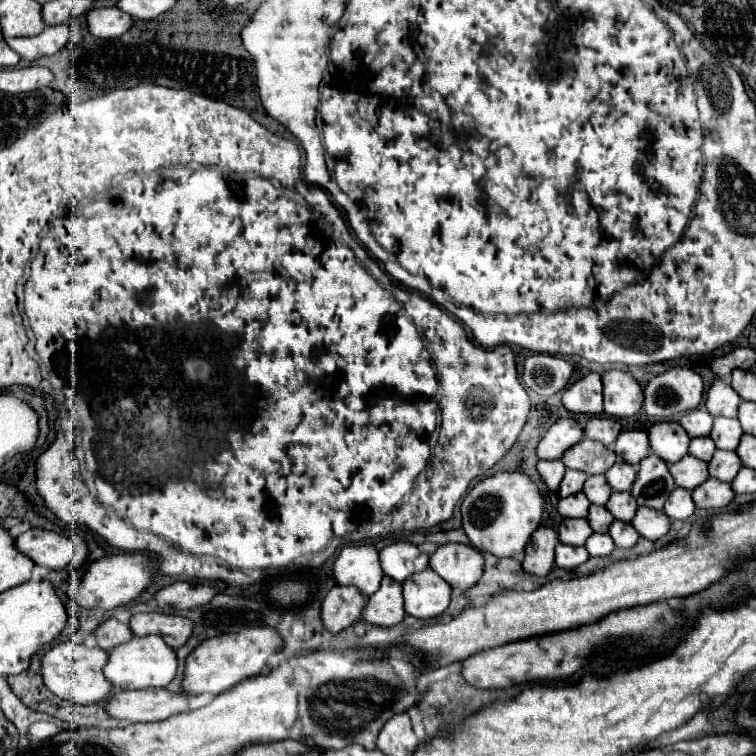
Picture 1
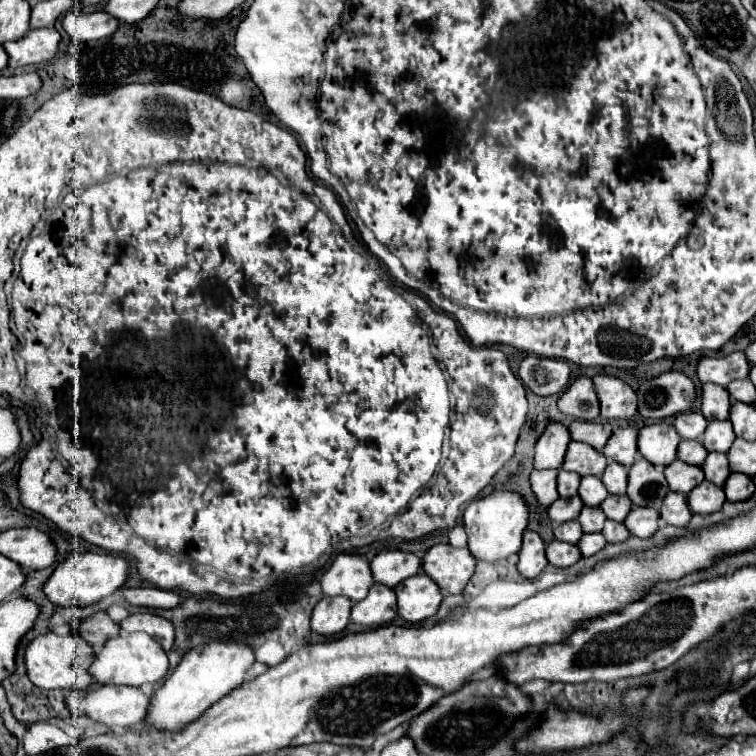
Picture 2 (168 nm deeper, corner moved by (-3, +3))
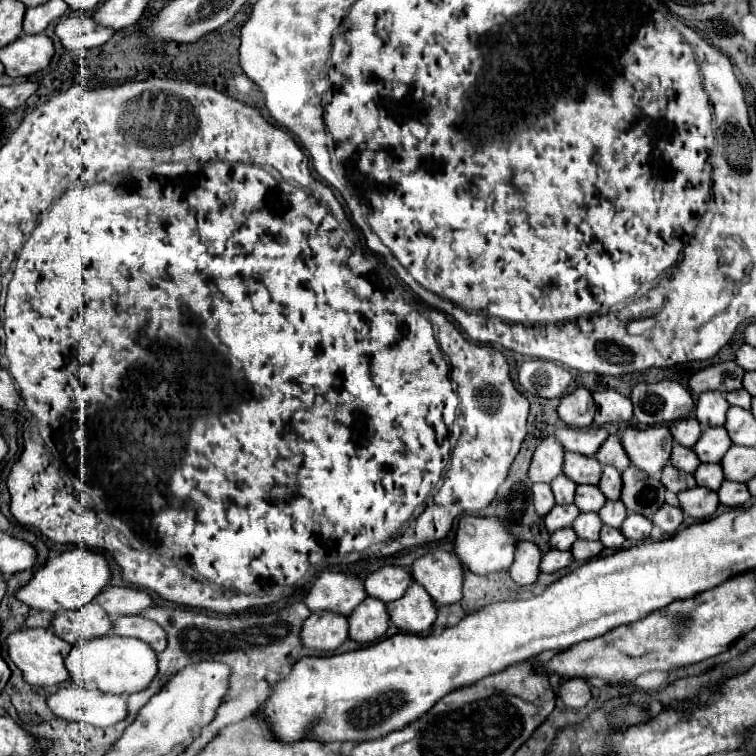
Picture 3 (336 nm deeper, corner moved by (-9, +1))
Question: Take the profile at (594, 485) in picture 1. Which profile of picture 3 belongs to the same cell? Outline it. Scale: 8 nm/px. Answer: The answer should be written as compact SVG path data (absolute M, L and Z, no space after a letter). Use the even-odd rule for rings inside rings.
M596 484L578 486L578 490L576 490L576 506L580 508L580 512L598 512L604 506L604 502L606 502L606 498L604 498L602 490Z

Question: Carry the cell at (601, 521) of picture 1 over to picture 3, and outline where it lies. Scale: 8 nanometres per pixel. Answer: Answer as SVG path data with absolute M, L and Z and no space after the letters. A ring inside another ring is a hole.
M582 512L582 514L576 518L576 522L572 524L572 528L574 528L574 532L578 534L578 538L582 538L582 540L598 540L602 522L600 522L598 514Z

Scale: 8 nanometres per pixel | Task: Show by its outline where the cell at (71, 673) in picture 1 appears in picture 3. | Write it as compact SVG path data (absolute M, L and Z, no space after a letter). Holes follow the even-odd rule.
M24 628L8 636L8 654L12 662L22 670L24 680L32 686L54 686L68 680L68 670L64 658L72 652L72 644L60 640L52 630L42 628Z

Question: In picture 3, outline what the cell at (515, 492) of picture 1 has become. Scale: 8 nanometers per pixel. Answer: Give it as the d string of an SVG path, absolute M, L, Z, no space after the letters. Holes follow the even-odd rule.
M462 516L458 522L458 530L456 530L456 556L460 558L460 562L472 570L474 574L492 574L492 572L502 572L508 570L514 562L514 554L516 554L516 540L512 538L512 534L508 534L508 528L504 526L504 522L500 522L500 518L492 518L492 516Z

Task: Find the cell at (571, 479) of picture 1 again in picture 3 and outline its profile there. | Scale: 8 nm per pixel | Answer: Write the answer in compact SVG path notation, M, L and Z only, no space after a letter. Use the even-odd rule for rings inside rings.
M560 474L558 478L554 478L550 482L552 492L556 496L556 504L572 504L574 502L574 494L576 494L576 482L572 482L568 476Z

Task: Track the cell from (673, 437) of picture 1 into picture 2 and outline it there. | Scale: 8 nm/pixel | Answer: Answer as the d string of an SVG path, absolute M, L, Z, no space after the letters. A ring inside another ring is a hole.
M656 422L638 430L638 452L654 466L668 466L676 460L678 434L668 422Z

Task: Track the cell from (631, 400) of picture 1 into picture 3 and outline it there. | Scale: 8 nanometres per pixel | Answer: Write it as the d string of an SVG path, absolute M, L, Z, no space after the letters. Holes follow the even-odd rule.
M612 388L594 392L594 400L598 406L594 424L602 426L606 422L628 422L632 418L632 400Z

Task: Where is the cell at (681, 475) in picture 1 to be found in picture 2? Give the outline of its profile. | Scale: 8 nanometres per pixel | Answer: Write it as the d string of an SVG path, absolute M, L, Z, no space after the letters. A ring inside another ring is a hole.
M674 460L672 464L668 464L664 470L664 476L670 490L682 492L682 494L688 494L692 488L696 488L704 480L700 466L690 466L682 460Z

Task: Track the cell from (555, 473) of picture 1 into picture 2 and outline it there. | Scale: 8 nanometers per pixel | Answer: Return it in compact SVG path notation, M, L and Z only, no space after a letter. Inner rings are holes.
M532 470L530 474L530 482L532 482L532 492L536 494L536 500L548 508L556 498L558 498L558 492L556 492L556 470Z

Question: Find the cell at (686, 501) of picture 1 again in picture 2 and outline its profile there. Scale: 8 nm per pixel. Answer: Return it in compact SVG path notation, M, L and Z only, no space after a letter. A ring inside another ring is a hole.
M668 492L660 506L660 518L670 526L686 526L690 516L692 516L692 512L686 504L686 496Z

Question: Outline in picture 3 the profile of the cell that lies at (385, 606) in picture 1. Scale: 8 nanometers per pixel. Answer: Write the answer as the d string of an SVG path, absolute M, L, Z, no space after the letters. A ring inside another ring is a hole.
M366 598L360 606L356 606L352 616L348 616L350 638L362 644L380 640L390 626L386 612L388 610L384 602L380 602L378 598Z

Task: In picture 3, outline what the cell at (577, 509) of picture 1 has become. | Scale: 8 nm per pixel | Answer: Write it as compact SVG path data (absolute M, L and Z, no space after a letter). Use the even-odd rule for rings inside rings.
M568 504L568 506L554 506L546 516L544 516L544 524L546 524L546 530L552 534L554 530L560 530L560 528L568 528L572 526L574 518L580 514L580 510L574 506L574 504Z

